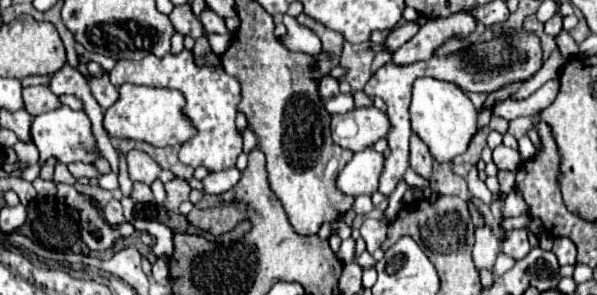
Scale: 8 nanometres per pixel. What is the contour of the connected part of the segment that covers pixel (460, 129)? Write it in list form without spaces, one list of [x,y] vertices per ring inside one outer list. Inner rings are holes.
[[[431,77],[417,79],[413,83],[413,101],[411,101],[411,127],[429,147],[433,159],[439,163],[451,163],[457,155],[465,153],[471,139],[477,133],[477,109],[471,99],[457,89],[457,85],[447,81],[437,81]]]

